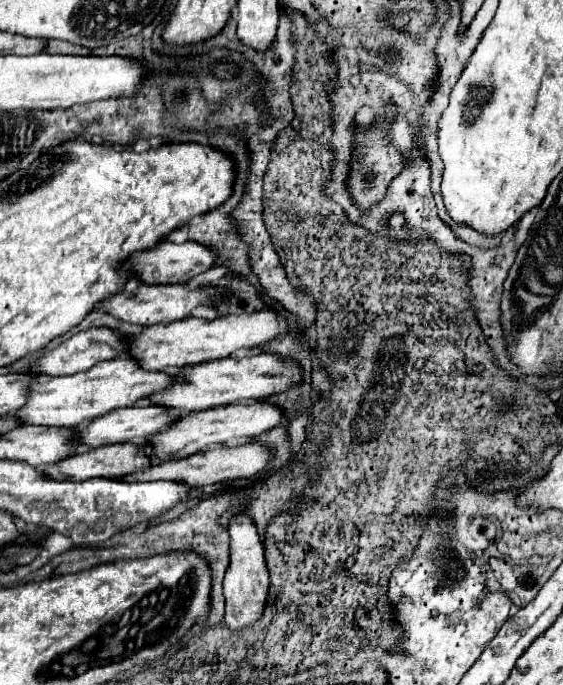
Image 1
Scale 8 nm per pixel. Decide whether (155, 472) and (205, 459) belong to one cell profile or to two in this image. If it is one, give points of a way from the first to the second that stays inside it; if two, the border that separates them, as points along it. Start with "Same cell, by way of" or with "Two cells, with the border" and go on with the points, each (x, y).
Same cell, by way of (203, 472)

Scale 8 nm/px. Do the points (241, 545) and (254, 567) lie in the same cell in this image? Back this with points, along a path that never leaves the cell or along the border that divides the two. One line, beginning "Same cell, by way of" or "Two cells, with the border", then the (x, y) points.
Same cell, by way of (252, 561)

